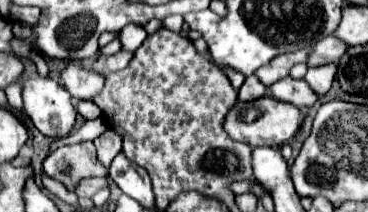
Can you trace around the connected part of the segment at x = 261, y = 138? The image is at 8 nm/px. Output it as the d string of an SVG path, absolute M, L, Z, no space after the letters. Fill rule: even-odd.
M263 95L261 99L255 99L249 103L237 101L231 107L229 115L225 117L227 135L231 135L231 139L247 143L251 147L257 147L257 145L279 147L281 143L289 141L299 131L299 127L301 127L301 111L295 105L273 99L271 95Z

